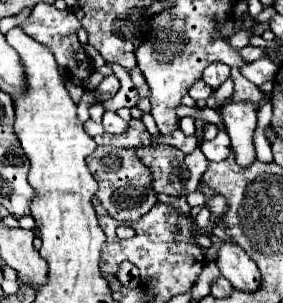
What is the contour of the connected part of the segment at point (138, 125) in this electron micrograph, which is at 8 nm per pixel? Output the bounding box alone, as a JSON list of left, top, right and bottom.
[94,118,150,148]

